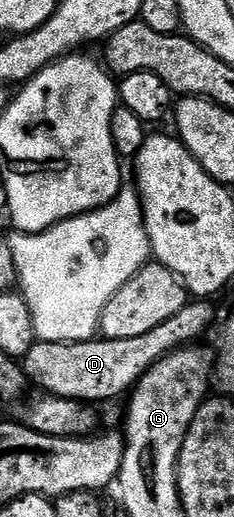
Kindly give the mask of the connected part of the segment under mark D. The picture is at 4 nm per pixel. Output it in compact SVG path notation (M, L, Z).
M191 301L184 305L184 309L180 309L180 313L175 313L173 317L168 317L168 321L164 321L164 325L156 325L156 329L143 333L140 337L132 337L131 339L103 339L101 337L91 337L88 339L79 339L77 341L36 341L32 345L32 349L28 349L28 353L24 356L24 370L31 380L34 379L39 383L43 392L51 395L59 395L62 399L77 399L78 402L87 405L98 405L101 399L118 399L127 394L133 388L134 384L140 381L140 377L148 371L156 363L156 361L164 358L168 353L178 350L180 347L189 347L197 344L202 334L209 332L216 322L216 314L214 315L214 307L210 301Z

